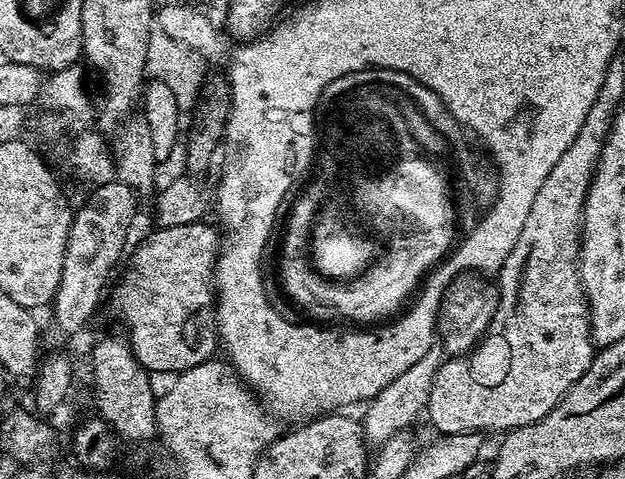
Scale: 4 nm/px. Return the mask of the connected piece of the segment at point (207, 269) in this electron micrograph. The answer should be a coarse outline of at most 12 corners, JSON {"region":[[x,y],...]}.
{"region":[[154,228],[112,297],[133,358],[175,375],[217,356],[222,237]]}

